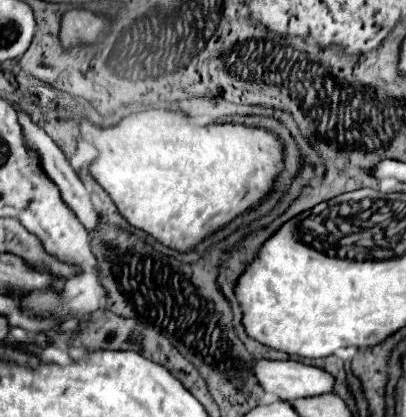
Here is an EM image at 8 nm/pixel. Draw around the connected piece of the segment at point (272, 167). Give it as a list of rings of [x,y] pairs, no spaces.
[[[148,109],[148,111],[142,111],[142,113],[136,113],[136,115],[130,115],[126,117],[122,123],[118,123],[116,127],[108,127],[108,129],[98,129],[94,127],[92,123],[88,121],[82,121],[80,125],[80,133],[82,137],[86,137],[90,143],[94,143],[98,147],[98,157],[94,159],[94,163],[90,165],[90,171],[94,175],[94,179],[110,193],[112,201],[116,203],[118,211],[130,221],[132,227],[138,227],[146,233],[150,233],[152,237],[156,237],[158,241],[162,241],[164,245],[168,247],[176,247],[178,251],[188,251],[192,249],[196,243],[200,243],[206,235],[210,235],[212,231],[224,227],[226,223],[230,223],[236,215],[244,213],[248,207],[254,207],[258,205],[266,191],[270,189],[276,173],[278,173],[278,165],[282,161],[282,145],[280,141],[264,131],[264,129],[254,129],[254,127],[246,127],[246,125],[204,125],[204,127],[196,127],[196,125],[190,125],[186,121],[186,115],[184,113],[178,113],[178,111],[166,111],[166,109]]]

